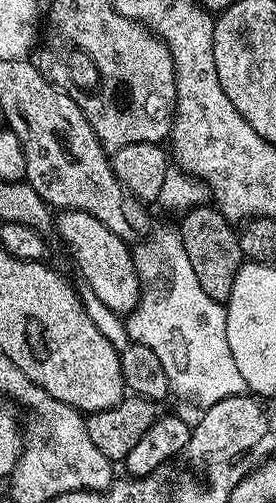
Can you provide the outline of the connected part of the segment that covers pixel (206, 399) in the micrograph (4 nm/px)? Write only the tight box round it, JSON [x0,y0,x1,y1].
[78,227,247,410]

